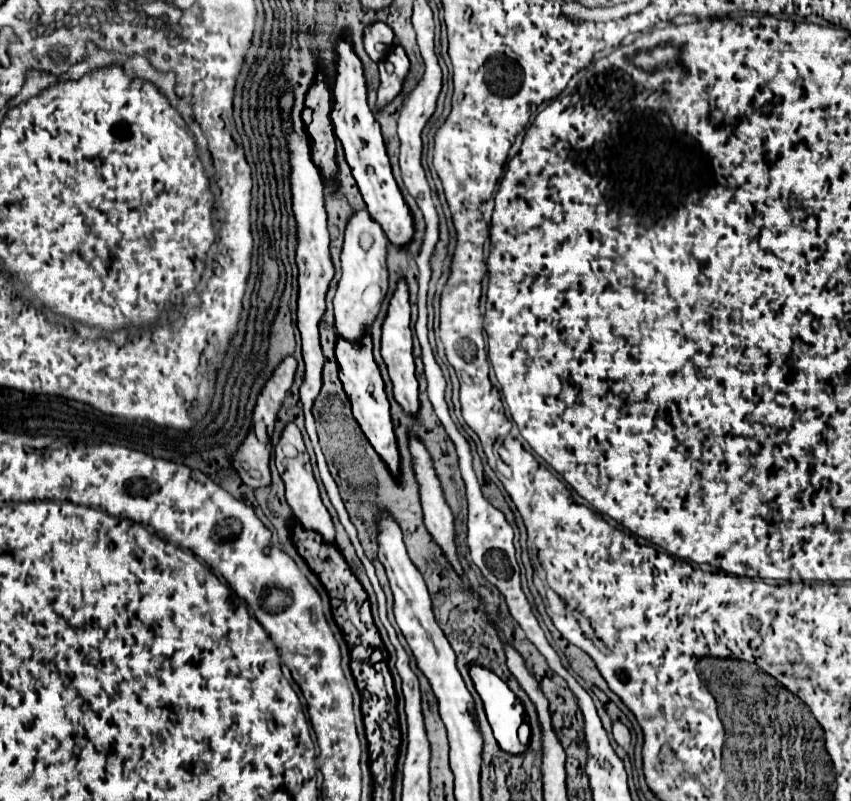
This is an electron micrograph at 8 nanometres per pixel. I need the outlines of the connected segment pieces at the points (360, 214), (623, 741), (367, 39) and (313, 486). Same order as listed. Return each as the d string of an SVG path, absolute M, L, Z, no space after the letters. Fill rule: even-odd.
M367 208L355 210L345 226L345 236L343 236L343 250L341 250L341 278L337 280L337 292L333 298L333 308L335 308L335 328L343 338L349 338L351 342L357 342L365 330L371 328L381 302L387 294L387 266L385 266L385 256L387 256L387 236L383 228L369 216ZM369 232L373 236L373 246L369 250L363 250L359 246L359 234Z
M613 722L613 740L615 740L619 746L629 746L631 734L629 734L627 726L623 726L621 722Z
M373 22L365 28L365 36L363 36L365 52L369 54L371 60L379 62L393 48L393 38L395 38L395 34L387 24Z
M285 424L281 438L275 446L275 466L279 470L281 480L285 482L285 496L287 496L287 504L291 506L293 514L297 516L297 520L307 528L307 530L317 530L325 542L333 542L335 540L335 528L331 522L331 516L327 512L327 508L323 506L321 498L319 498L319 486L313 478L311 472L311 464L309 464L309 454L305 450L303 444L303 436L299 432L299 428L295 424Z

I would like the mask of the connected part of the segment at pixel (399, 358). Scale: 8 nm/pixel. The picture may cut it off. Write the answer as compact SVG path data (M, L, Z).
M403 278L397 280L395 292L389 300L387 316L383 322L383 336L381 336L381 356L389 368L389 376L393 382L395 400L401 404L403 412L417 414L419 412L419 390L415 380L415 364L413 364L413 346L411 346L411 328L409 328L409 288Z

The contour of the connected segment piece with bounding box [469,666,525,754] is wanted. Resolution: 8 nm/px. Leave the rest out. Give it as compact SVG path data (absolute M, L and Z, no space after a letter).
M471 666L469 676L475 684L477 694L483 700L487 720L493 728L493 736L501 750L509 754L525 752L525 746L517 738L517 730L523 722L523 704L509 690L509 686L483 666Z

